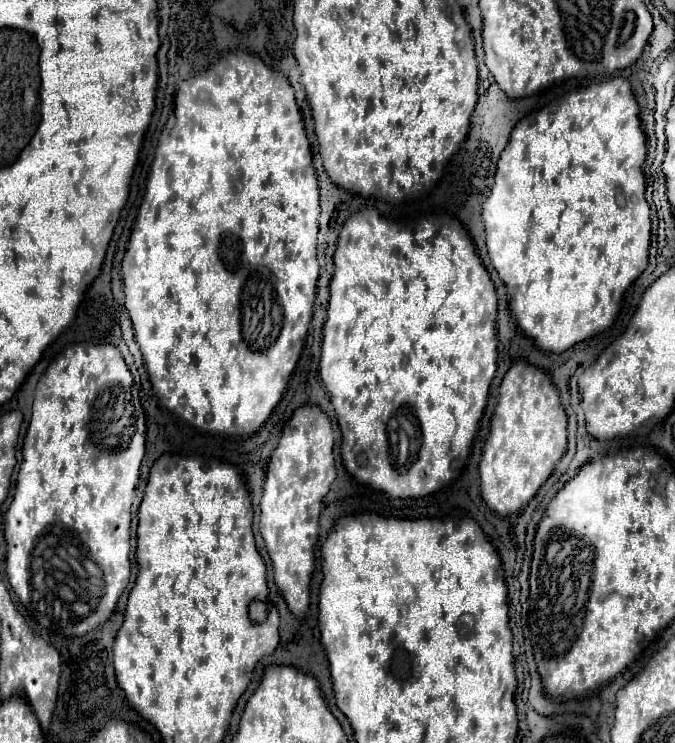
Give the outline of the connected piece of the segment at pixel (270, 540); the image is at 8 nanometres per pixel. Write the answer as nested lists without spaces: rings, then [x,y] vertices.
[[[317,405],[299,407],[289,419],[267,467],[261,497],[259,531],[275,567],[275,585],[281,589],[289,611],[303,621],[309,607],[309,583],[315,571],[315,545],[323,499],[335,479],[333,431],[327,415]]]

